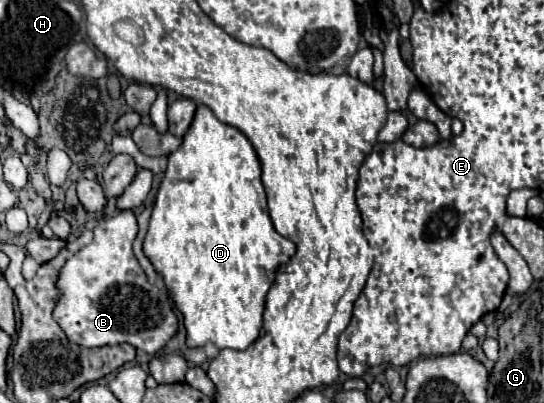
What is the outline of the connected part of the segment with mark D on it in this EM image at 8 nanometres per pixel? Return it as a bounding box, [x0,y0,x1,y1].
[143,105,295,351]

